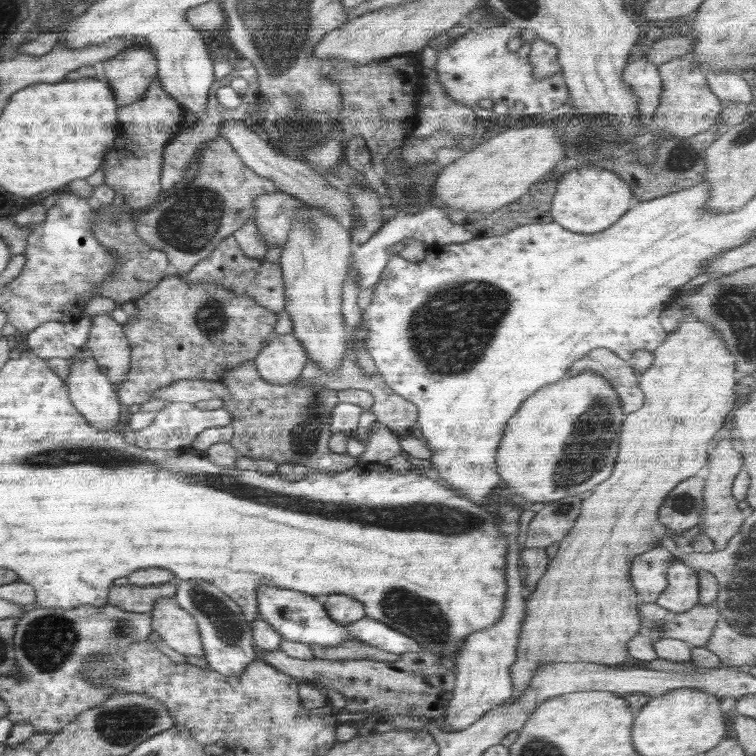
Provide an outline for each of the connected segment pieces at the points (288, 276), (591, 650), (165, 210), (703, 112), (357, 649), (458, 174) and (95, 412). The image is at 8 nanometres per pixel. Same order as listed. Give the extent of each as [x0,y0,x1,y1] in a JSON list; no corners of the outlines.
[[280,203,355,373],[510,318,738,700],[136,137,278,276],[650,56,725,139],[310,639,400,662],[431,122,566,213],[66,348,123,429]]

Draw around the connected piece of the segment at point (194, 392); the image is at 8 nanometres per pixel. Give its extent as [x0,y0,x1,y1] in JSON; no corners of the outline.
[153,380,231,403]

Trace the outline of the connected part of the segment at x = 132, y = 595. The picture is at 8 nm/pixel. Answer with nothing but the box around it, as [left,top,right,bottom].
[108,579,180,613]

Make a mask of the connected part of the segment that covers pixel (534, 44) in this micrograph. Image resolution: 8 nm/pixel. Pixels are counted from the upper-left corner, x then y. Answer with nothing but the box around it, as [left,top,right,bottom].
[527,38,561,79]

